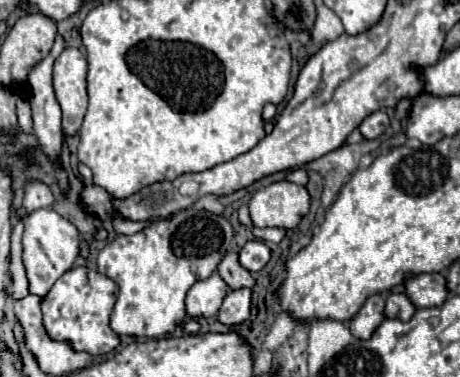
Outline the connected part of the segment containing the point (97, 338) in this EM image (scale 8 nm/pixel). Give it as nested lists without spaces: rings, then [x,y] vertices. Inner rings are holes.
[[[74,267],[66,271],[42,299],[42,323],[46,333],[54,341],[68,341],[74,351],[86,351],[90,355],[106,355],[114,351],[120,339],[110,329],[108,319],[116,301],[116,293],[118,287],[112,279],[88,267]]]

